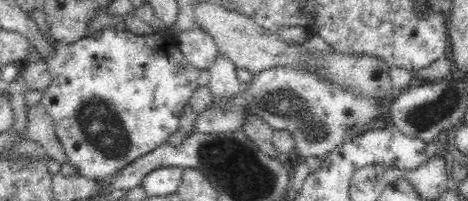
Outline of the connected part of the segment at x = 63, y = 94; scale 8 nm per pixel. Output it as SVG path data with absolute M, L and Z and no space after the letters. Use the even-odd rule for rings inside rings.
M109 27L98 30L90 36L80 39L80 41L72 43L72 45L66 45L65 43L62 45L58 43L54 52L53 57L47 62L51 82L46 88L46 91L44 91L43 99L40 103L51 116L55 125L55 135L63 145L65 153L69 157L70 165L79 167L82 175L91 180L105 180L115 171L118 171L123 165L128 165L137 157L162 145L165 139L178 129L178 121L180 117L182 117L182 113L184 113L183 109L186 107L186 103L189 103L192 93L194 93L199 86L199 70L194 68L188 62L188 59L182 55L182 52L178 49L174 35L159 36L157 33L154 35L137 35L128 30L117 31L114 27Z

